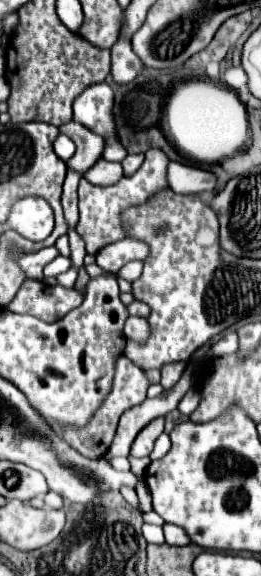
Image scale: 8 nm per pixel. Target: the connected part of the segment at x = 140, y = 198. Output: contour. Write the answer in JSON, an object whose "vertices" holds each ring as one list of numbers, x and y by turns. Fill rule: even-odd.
{"vertices":[[150,148,146,152,146,160,140,166,140,170,134,172,132,176,122,176,122,180,118,180,118,184,96,186,96,184,90,184,86,178,80,180,80,186,78,186,80,222,76,226,76,232,86,242,86,252,88,254,96,254,100,248,124,238,124,230,122,230,122,224,120,224,120,212,126,206,132,206,132,204,144,204,154,192,168,186,168,182,166,182,166,166,168,166,168,162,170,160,162,150]]}

